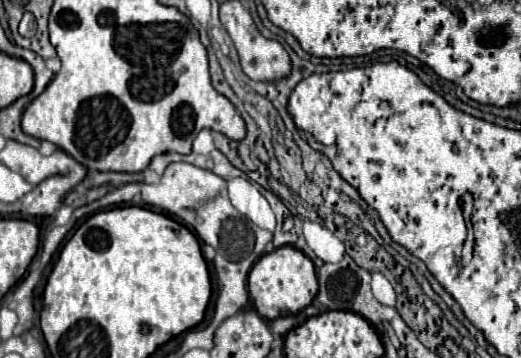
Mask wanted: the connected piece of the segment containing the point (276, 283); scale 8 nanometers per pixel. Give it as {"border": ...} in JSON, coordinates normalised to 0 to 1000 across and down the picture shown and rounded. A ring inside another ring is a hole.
{"border":[[[537,690],[522,707],[495,723],[476,774],[476,818],[495,880],[511,897],[526,897],[534,885],[568,880],[587,863],[610,818],[610,785],[603,763],[603,735],[564,690]]]}

